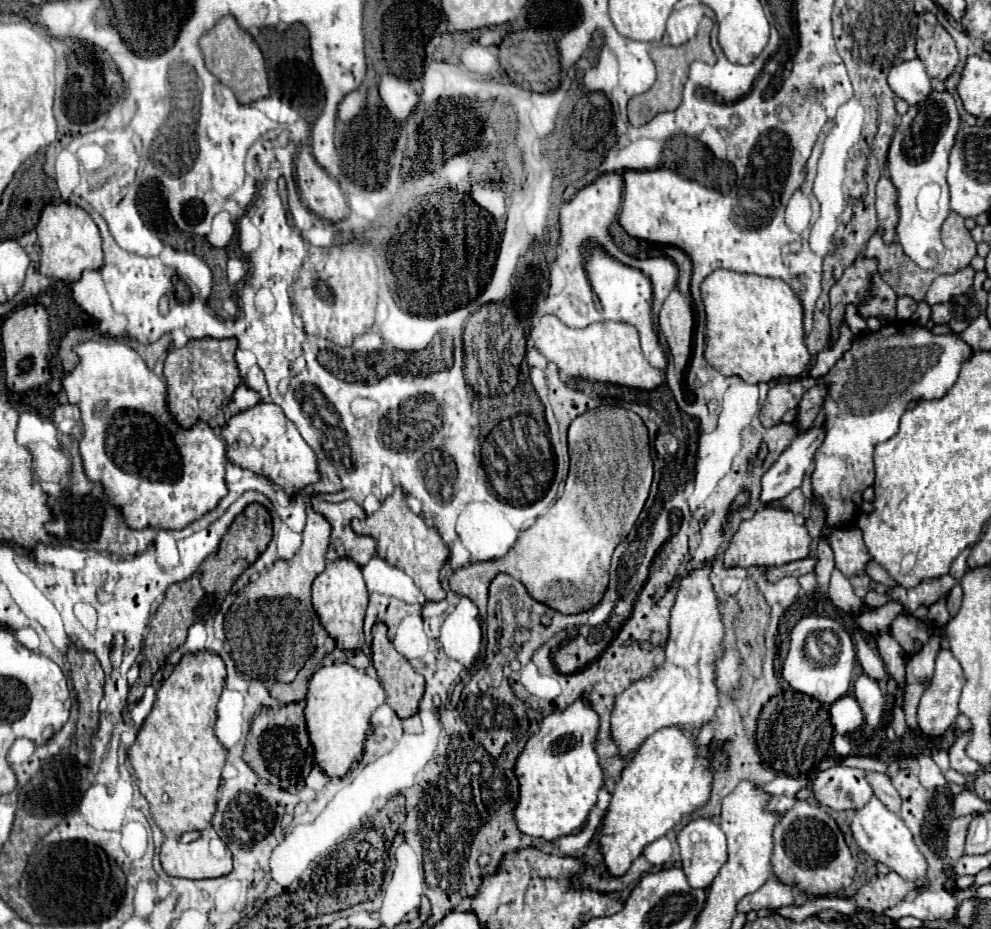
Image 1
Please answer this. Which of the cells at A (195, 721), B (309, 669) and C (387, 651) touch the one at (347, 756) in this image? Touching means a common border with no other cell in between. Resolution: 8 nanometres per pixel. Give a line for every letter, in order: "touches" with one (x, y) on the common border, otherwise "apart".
A: apart
B: touches (308, 684)
C: touches (382, 687)

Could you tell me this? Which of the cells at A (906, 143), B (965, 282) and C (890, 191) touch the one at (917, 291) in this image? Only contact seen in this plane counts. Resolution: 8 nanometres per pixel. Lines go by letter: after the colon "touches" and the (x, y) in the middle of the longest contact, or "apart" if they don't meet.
A: touches (912, 259)
B: touches (930, 284)
C: touches (883, 239)

